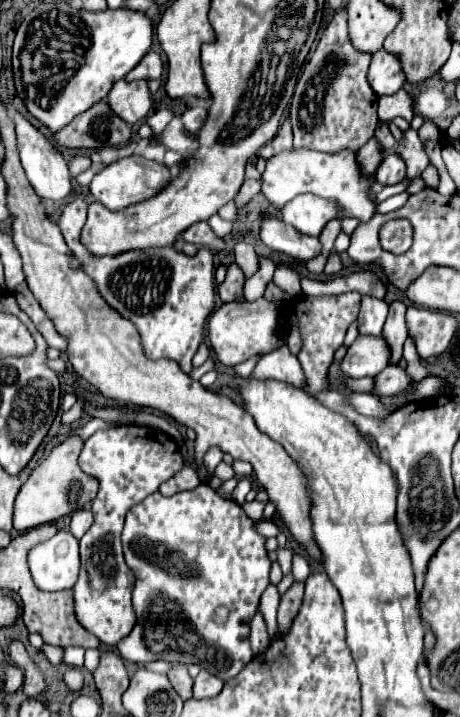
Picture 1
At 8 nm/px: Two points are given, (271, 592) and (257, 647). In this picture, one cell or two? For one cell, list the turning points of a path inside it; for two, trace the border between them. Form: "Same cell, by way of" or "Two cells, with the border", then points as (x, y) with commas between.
Two cells, with the border (258, 610), (263, 615), (263, 620), (265, 620), (265, 624), (267, 624), (267, 634), (269, 634), (269, 640), (272, 641)

